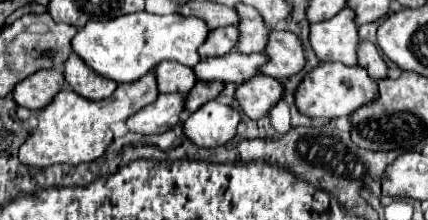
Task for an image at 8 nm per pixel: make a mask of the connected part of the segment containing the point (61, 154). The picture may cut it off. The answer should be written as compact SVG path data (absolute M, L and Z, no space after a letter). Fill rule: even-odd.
M145 74L135 82L119 84L113 96L105 100L85 100L73 90L63 88L45 108L39 110L37 126L31 130L25 144L21 144L19 148L19 160L35 168L45 168L51 164L75 166L81 162L93 162L105 152L107 144L113 138L111 124L127 120L131 114L151 104L155 98L157 98L157 86L153 74Z

